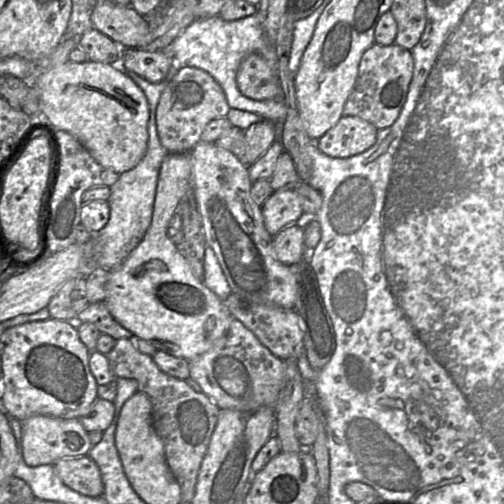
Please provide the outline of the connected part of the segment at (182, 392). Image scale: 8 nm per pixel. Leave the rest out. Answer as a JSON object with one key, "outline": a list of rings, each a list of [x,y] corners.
{"outline":[[[134,336],[131,339],[116,340],[113,349],[106,356],[115,378],[136,380],[138,391],[149,397],[153,426],[164,445],[167,465],[180,485],[182,502],[191,503],[220,409],[203,392],[195,392],[184,380],[162,372],[151,356],[136,348]]]}

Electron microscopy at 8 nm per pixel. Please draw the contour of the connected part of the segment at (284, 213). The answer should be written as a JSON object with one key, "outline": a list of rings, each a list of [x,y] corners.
{"outline":[[[295,190],[274,192],[261,207],[267,232],[274,237],[292,224],[300,224],[305,215]]]}

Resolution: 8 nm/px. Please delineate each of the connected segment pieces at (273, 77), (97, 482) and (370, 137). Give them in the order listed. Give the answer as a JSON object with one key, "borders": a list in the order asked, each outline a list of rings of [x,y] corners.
{"borders":[[[[258,53],[248,55],[240,63],[236,83],[239,91],[250,99],[283,101],[276,65],[273,66]]],[[[89,456],[62,459],[53,466],[68,488],[88,497],[102,497],[104,485],[100,470]]],[[[342,116],[338,123],[317,140],[318,149],[333,158],[349,158],[371,148],[377,139],[376,129],[371,123],[357,116]]]]}

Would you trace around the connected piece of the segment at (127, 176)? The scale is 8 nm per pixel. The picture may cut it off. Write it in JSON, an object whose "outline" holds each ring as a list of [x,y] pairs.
{"outline":[[[121,60],[112,64],[114,67],[116,65],[118,66],[116,69],[120,69],[120,71],[127,74],[144,92],[149,104],[150,115],[147,125],[148,145],[146,153],[133,169],[120,174],[118,180],[110,186],[110,196],[108,199],[110,207],[109,220],[100,231],[96,232],[91,237],[91,246],[93,246],[93,256],[96,267],[102,267],[108,270],[118,268],[139,245],[149,229],[154,210],[159,170],[163,159],[168,154],[158,137],[156,108],[160,96],[169,81],[163,80],[158,83],[151,83],[134,72],[125,69]]]}

